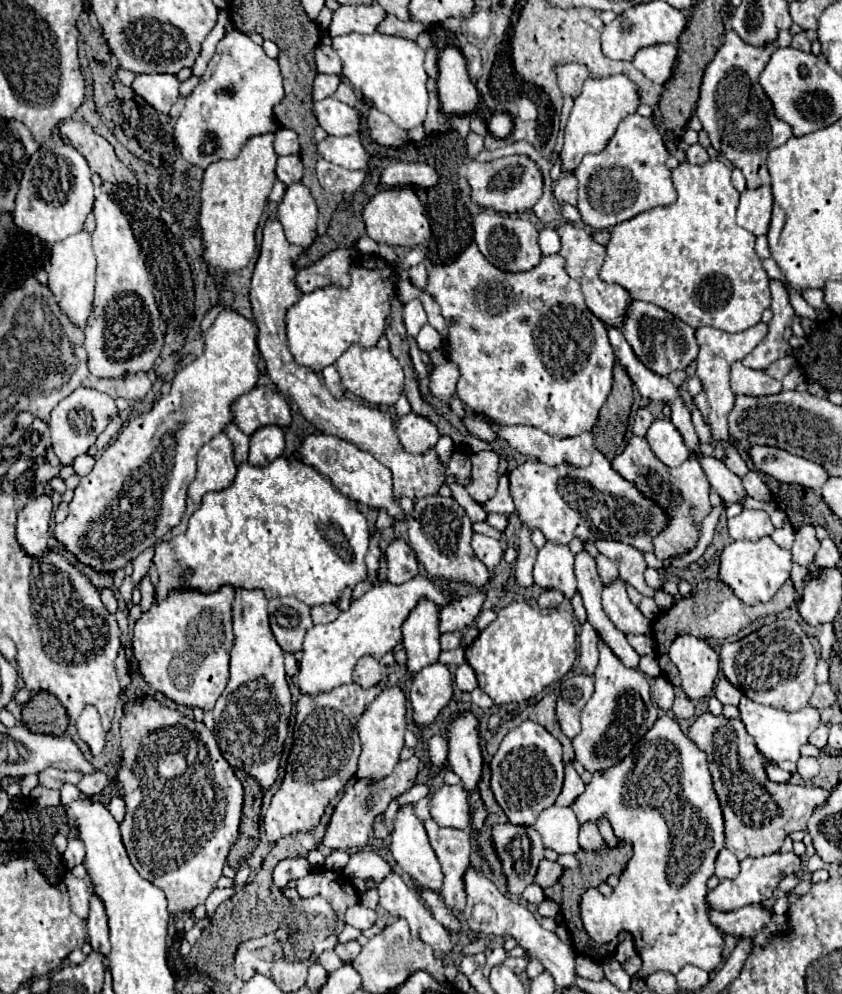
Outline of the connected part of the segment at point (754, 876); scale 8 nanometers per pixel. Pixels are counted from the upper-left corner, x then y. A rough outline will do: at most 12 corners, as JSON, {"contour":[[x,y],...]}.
{"contour":[[794,852],[746,858],[734,880],[708,892],[730,912],[772,896],[780,878],[800,874]]}

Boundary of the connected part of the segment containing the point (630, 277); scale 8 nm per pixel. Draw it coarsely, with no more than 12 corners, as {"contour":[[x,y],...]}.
{"contour":[[720,160],[612,228],[600,278],[694,330],[770,306]]}

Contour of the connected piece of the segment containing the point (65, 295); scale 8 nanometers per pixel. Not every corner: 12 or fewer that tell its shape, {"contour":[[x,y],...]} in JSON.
{"contour":[[88,232],[52,246],[48,288],[84,330],[96,256]]}

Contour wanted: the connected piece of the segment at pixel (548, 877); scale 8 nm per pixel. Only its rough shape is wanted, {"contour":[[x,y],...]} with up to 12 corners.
{"contour":[[542,860],[536,884],[550,888],[564,868],[558,862]]}

